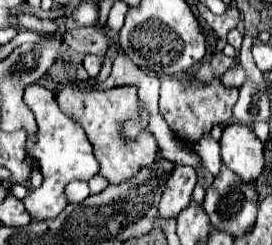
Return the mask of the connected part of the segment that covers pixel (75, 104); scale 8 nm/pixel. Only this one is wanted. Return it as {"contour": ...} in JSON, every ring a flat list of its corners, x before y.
{"contour":[[69,80,57,90,57,102,61,110,71,114,87,132,87,138,95,150,95,158,99,160,99,176,103,176,109,184,127,182,127,178,133,178,143,166,155,162,157,142,153,134,143,132,135,140,125,140,121,134,121,122,127,118,137,118,137,100,135,86,97,90,93,84,77,84]]}

